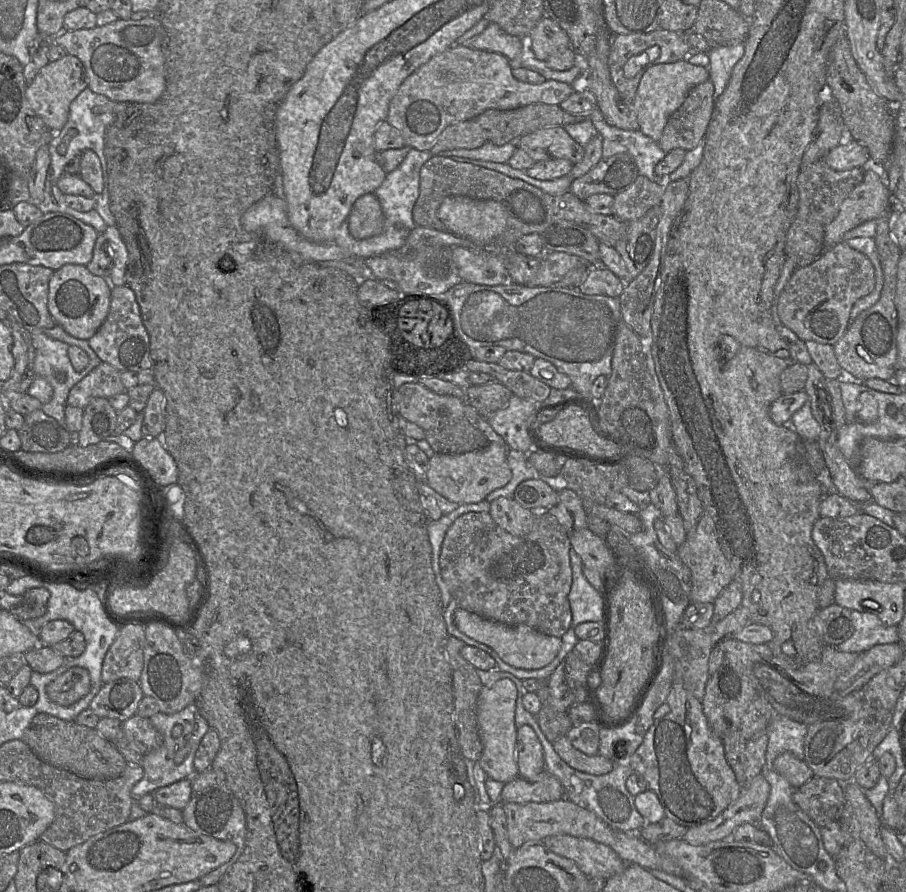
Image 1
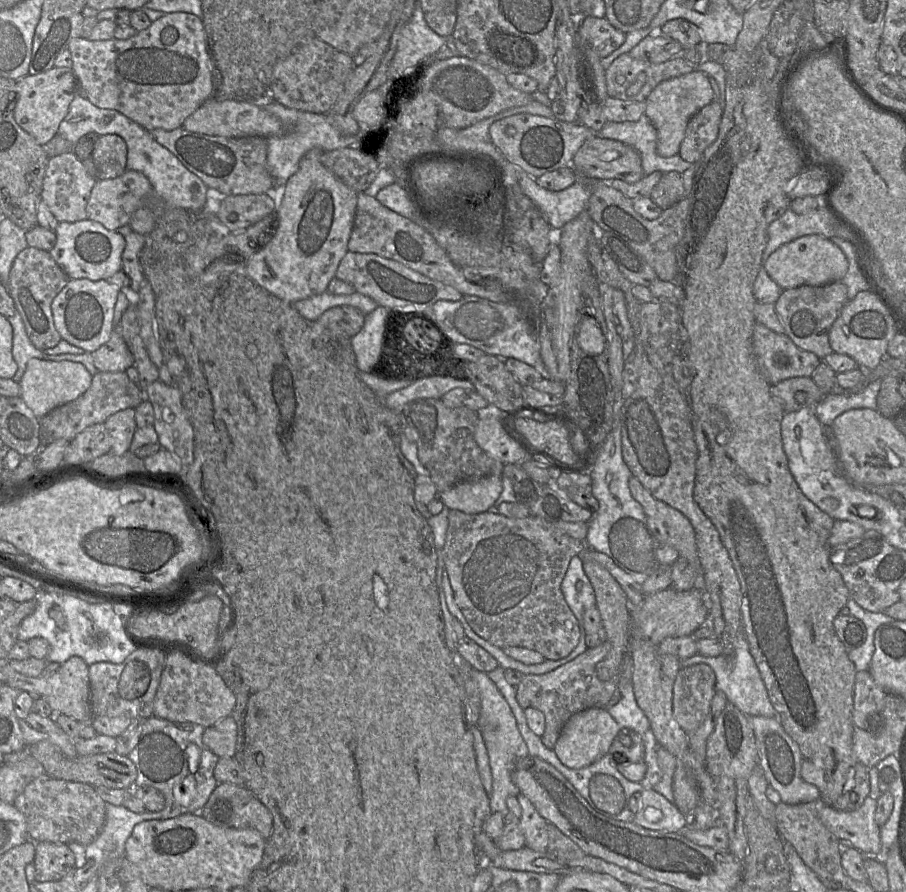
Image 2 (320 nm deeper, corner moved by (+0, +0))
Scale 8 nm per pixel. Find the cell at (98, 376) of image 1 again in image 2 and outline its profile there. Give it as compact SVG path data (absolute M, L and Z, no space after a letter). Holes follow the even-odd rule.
M126 372L97 373L83 395L40 419L40 444L48 446L59 439L72 441L89 426L104 424L110 416L121 410L136 409L143 402L142 391L139 385L129 379Z

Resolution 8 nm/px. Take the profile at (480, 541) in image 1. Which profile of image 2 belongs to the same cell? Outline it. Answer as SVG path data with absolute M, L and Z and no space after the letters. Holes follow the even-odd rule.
M449 510L446 542L442 556L455 602L472 630L501 649L523 647L542 654L546 660L560 660L571 654L580 639L578 620L569 608L561 583L570 560L588 546L565 534L554 523L542 517L507 518L499 513L467 514Z

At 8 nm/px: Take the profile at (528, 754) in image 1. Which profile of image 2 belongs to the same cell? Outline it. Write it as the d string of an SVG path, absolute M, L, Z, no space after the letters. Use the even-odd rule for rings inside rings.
M522 793L517 796L517 800L522 808L519 828L525 837L525 847L536 852L547 852L548 822Z

